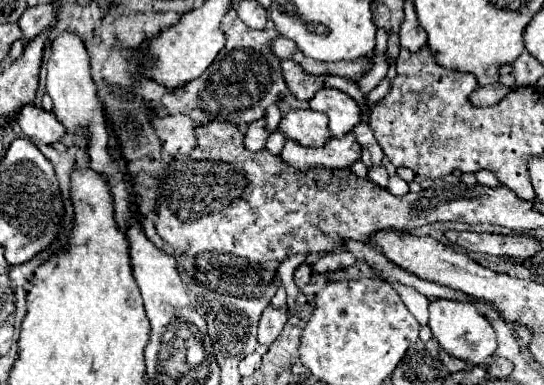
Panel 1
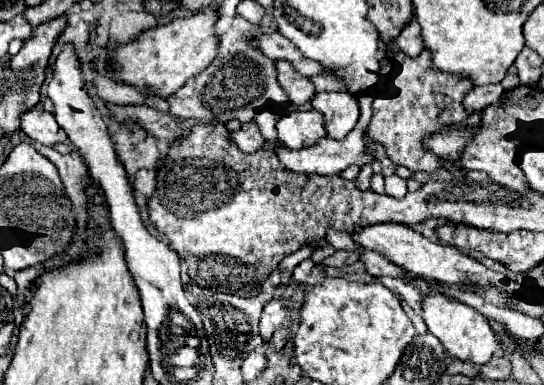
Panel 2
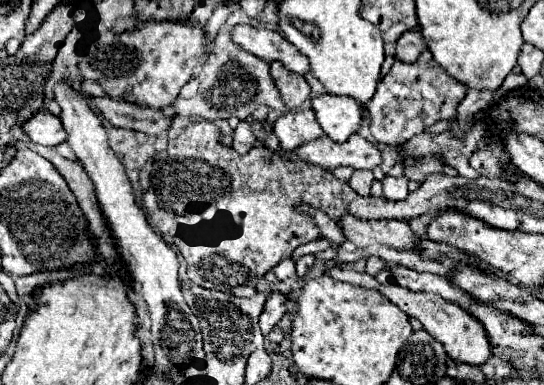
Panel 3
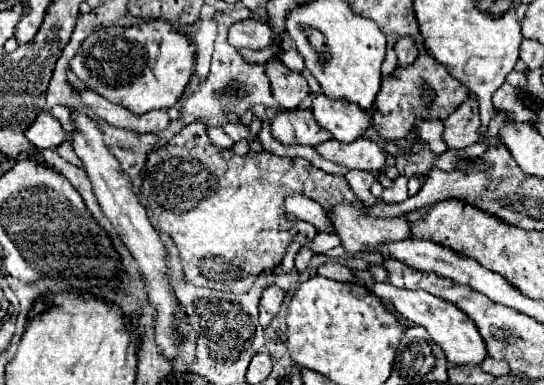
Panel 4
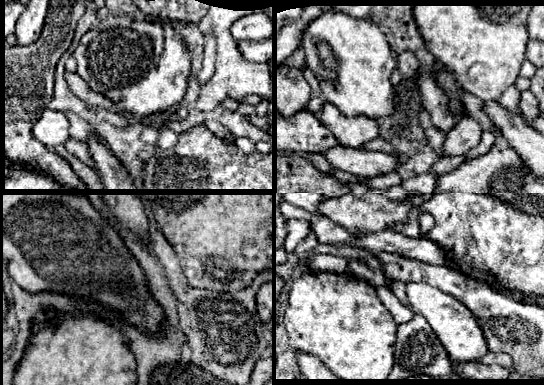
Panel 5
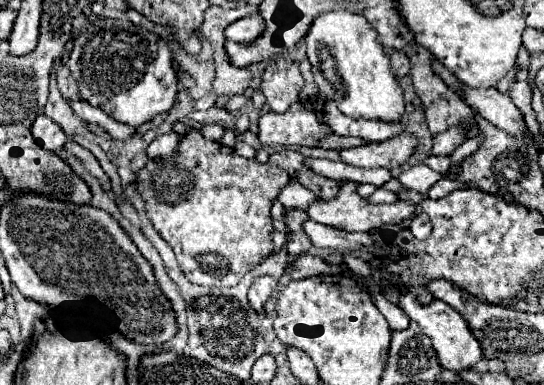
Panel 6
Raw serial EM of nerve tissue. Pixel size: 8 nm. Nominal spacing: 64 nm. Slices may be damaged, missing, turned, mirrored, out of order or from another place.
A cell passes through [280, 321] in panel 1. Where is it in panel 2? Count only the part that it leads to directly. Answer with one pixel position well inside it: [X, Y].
[275, 313]

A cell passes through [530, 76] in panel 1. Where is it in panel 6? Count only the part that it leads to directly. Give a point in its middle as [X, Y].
[535, 43]

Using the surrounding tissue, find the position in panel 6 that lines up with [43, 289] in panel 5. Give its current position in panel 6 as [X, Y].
[41, 287]

